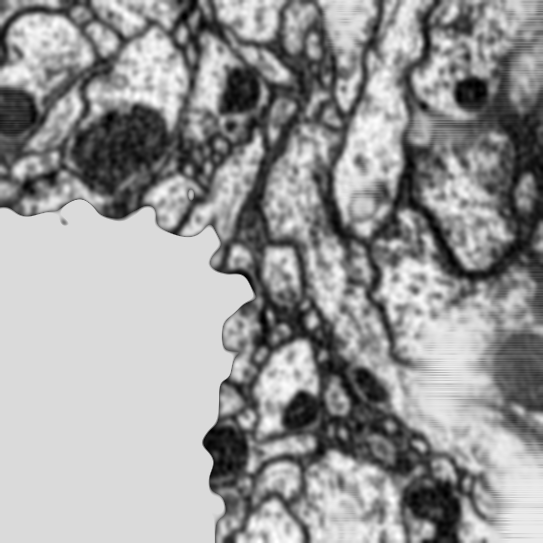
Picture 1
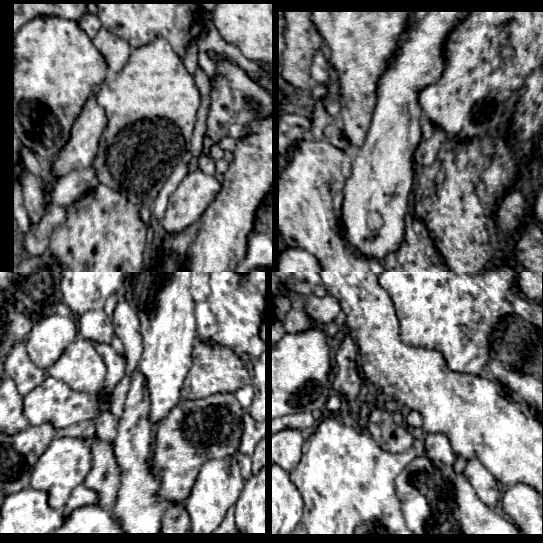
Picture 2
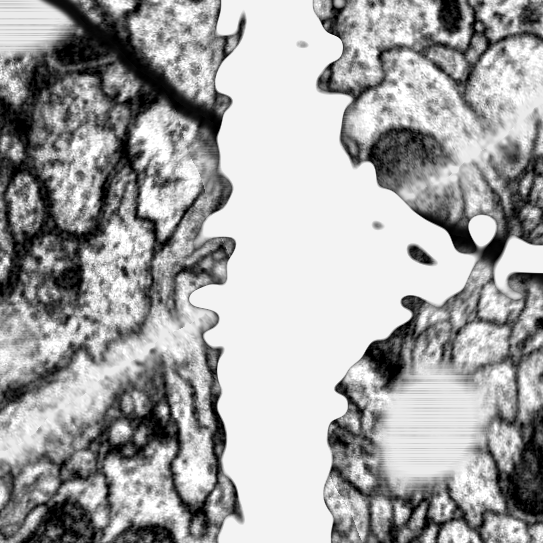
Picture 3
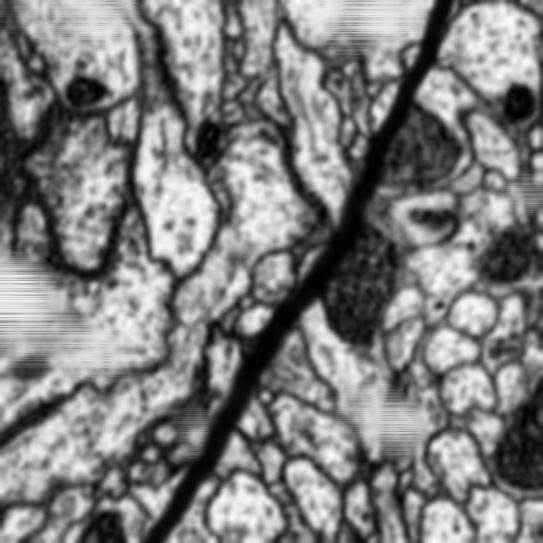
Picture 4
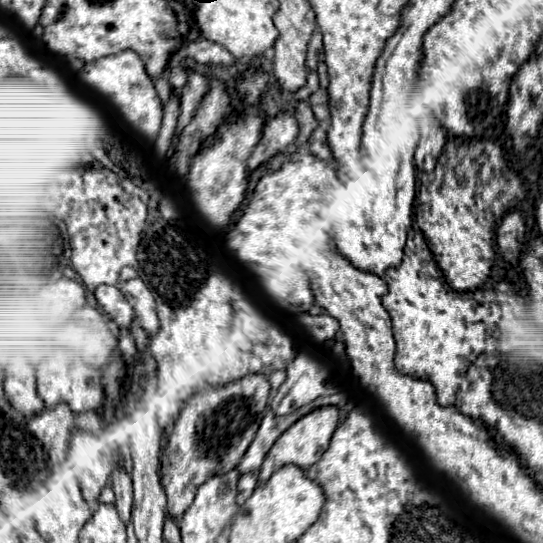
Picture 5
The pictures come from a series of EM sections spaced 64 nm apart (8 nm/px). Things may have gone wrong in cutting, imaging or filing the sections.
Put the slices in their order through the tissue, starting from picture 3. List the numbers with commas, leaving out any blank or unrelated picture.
3, 4, 5, 2, 1

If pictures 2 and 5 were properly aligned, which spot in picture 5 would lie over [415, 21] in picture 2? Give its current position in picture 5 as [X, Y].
[401, 17]

